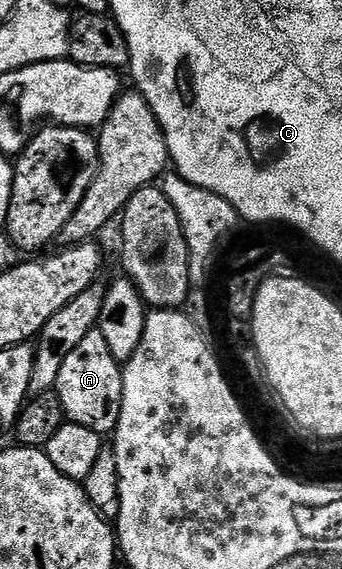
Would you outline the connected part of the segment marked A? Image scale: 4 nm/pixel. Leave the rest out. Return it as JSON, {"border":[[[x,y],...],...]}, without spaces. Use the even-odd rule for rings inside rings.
{"border":[[[99,329],[90,330],[65,356],[65,364],[61,364],[61,372],[57,376],[54,394],[62,402],[63,412],[68,422],[76,422],[90,430],[94,426],[107,426],[114,431],[121,416],[121,400],[123,399],[123,366],[109,352],[109,343],[101,336]]]}

